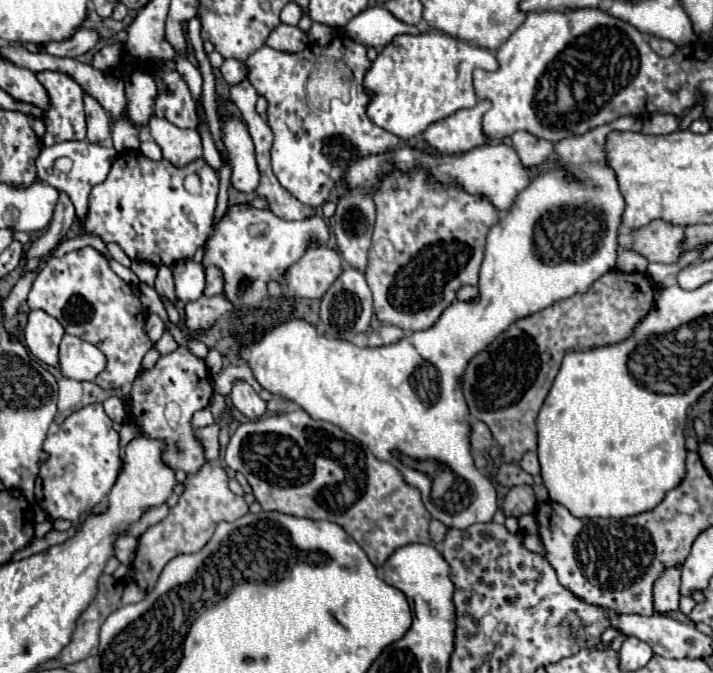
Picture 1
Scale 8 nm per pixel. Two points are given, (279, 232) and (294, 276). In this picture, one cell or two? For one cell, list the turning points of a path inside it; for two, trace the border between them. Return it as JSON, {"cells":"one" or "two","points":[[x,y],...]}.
{"cells":"two","points":[[293,301],[291,298],[270,298],[267,293],[267,285],[269,281],[279,280],[281,275],[291,265],[294,265],[308,248]]}

